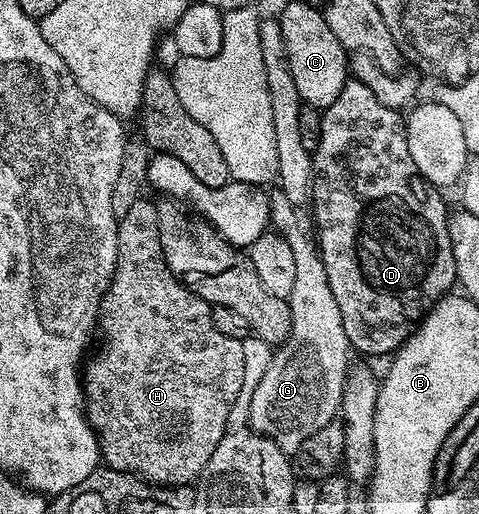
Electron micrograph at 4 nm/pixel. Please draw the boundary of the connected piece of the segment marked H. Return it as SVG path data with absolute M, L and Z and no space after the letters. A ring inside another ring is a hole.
M142 199L131 203L127 210L127 215L123 215L117 222L117 266L113 272L113 278L109 281L109 290L105 292L105 298L101 300L101 315L99 318L99 345L101 350L90 356L83 365L83 392L85 395L84 412L87 414L90 425L95 432L99 432L99 427L107 427L107 421L113 423L113 427L123 427L121 433L129 429L135 429L137 433L145 433L143 439L149 445L149 473L153 473L152 484L158 487L185 487L196 482L201 476L201 472L207 467L207 459L215 452L215 447L225 438L229 429L229 416L233 410L235 399L243 387L243 341L231 339L231 335L223 335L215 328L213 322L213 306L205 302L199 295L195 295L183 285L181 281L169 270L165 262L165 252L161 246L161 236L159 235L159 215L156 204L151 200Z

